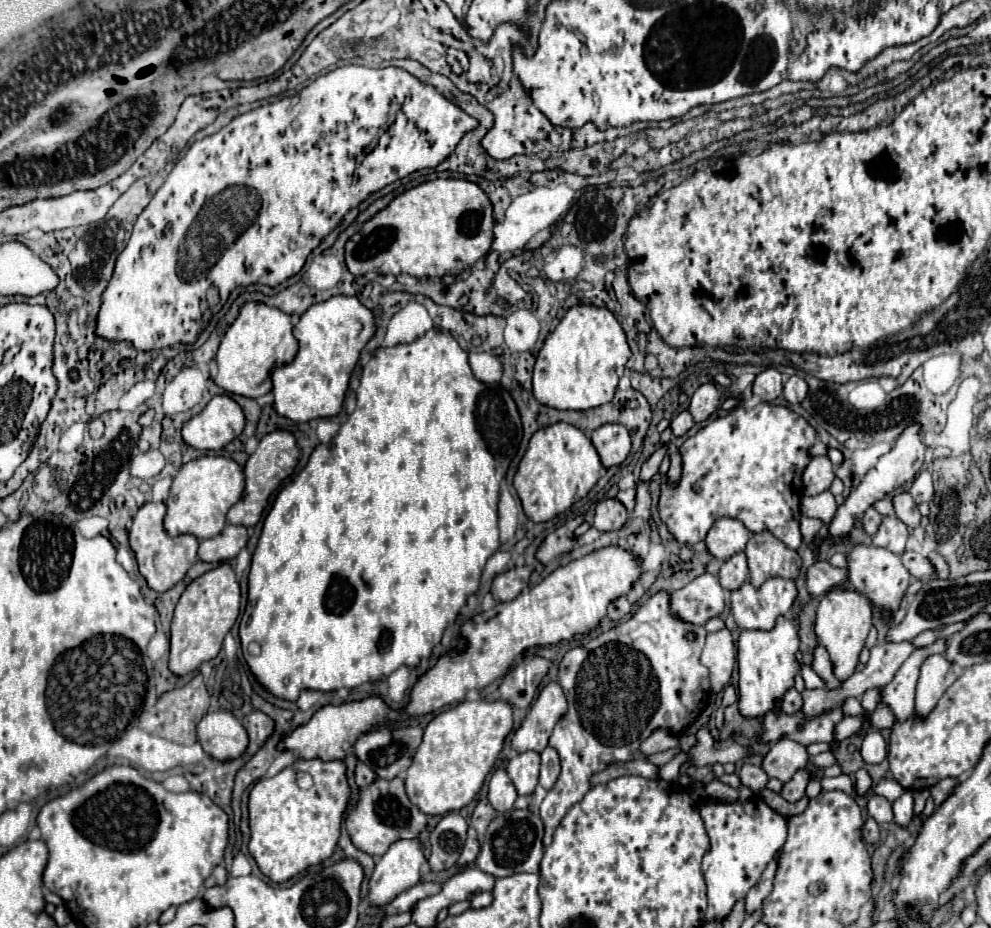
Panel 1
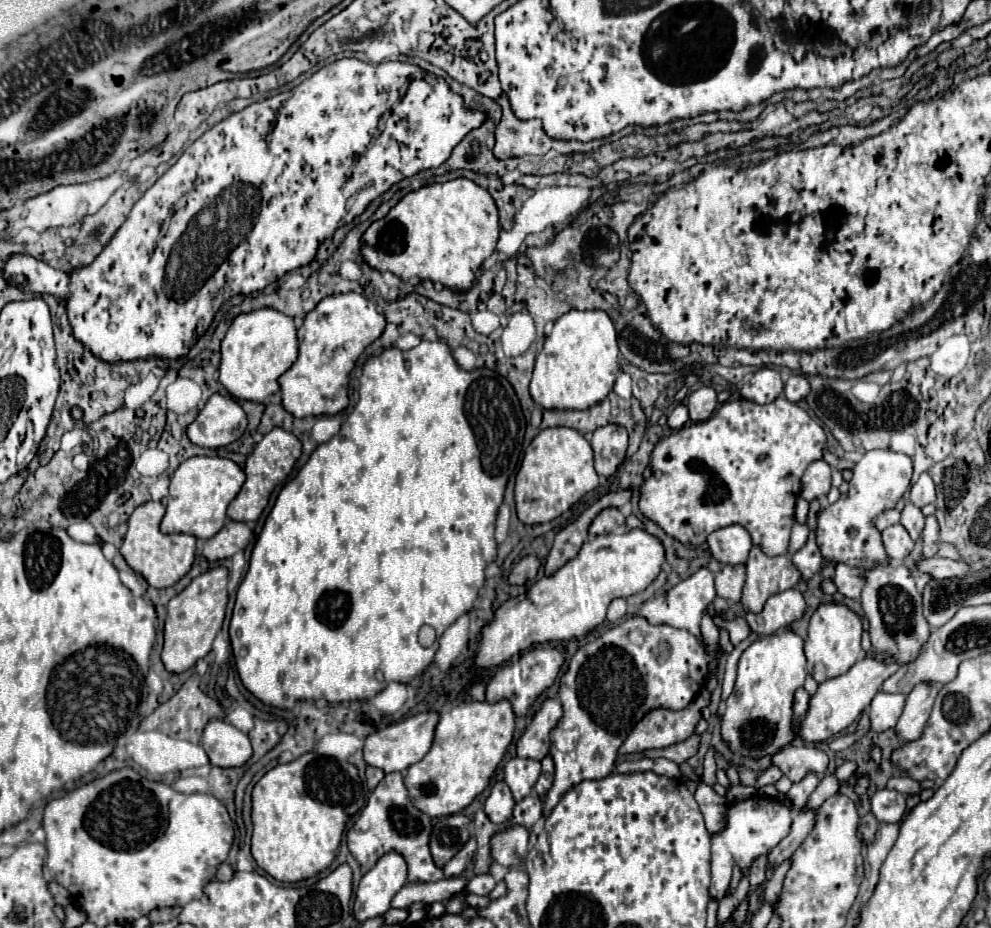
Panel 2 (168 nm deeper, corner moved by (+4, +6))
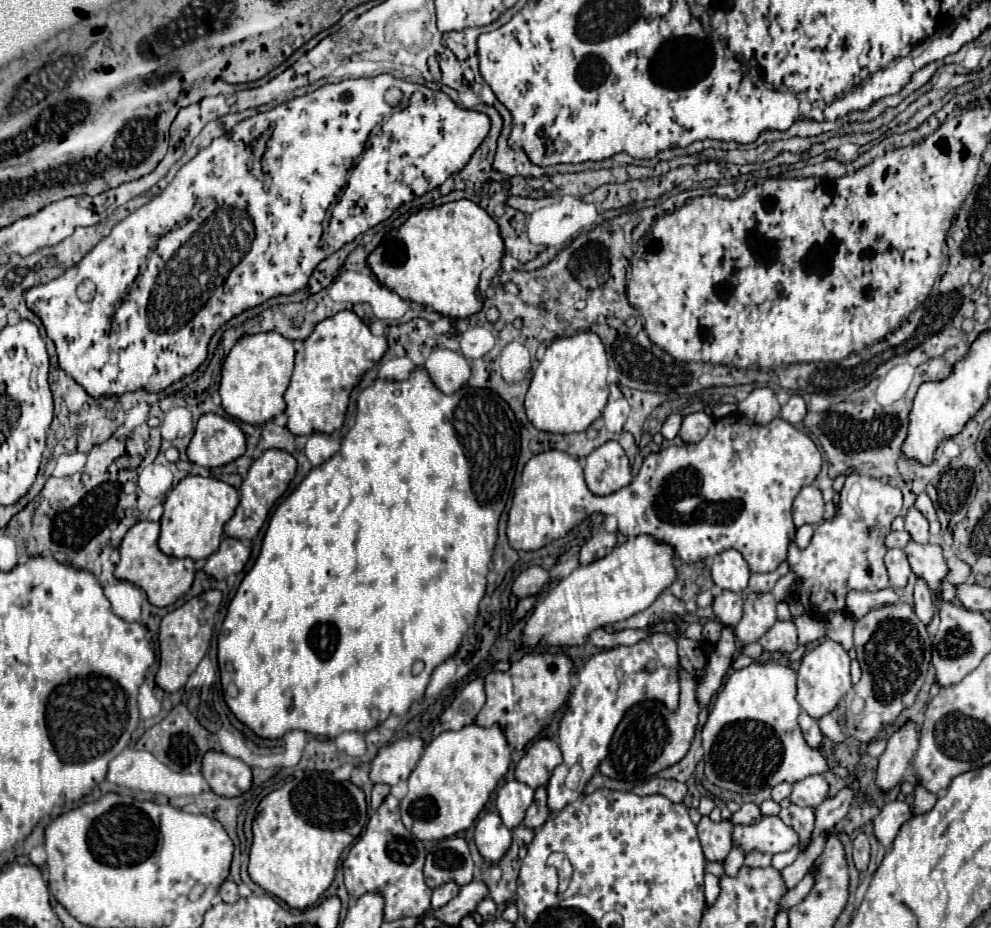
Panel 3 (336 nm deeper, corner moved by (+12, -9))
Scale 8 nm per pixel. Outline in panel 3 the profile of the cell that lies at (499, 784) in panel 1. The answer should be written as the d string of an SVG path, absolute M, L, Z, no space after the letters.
M486 813L476 823L476 847L486 863L496 865L512 845L512 833L504 827L498 813Z

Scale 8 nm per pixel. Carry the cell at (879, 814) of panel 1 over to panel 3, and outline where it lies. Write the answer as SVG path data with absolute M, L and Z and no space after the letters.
M894 801L894 803L886 803L882 807L882 811L878 813L878 817L874 819L874 835L876 839L890 849L892 841L896 839L900 827L912 817L912 809L908 803L904 801Z

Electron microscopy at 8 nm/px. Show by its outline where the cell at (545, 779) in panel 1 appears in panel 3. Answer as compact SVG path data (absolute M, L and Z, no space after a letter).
M538 787L536 789L536 795L534 795L534 803L528 807L526 811L526 817L524 817L524 827L528 829L536 829L540 825L546 823L550 815L550 809L546 805L546 789L544 787Z

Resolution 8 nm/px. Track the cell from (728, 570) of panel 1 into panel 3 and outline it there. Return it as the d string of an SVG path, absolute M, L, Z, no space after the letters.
M722 591L720 595L714 597L712 609L720 623L724 623L728 627L736 627L738 621L742 619L742 603L744 603L744 597L740 593Z

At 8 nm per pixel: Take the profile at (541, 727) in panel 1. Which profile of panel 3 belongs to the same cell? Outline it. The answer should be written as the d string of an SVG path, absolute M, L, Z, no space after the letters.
M540 739L532 743L528 753L520 759L516 767L516 779L532 789L546 787L554 767L558 767L560 763L562 763L562 753L558 745L552 739Z

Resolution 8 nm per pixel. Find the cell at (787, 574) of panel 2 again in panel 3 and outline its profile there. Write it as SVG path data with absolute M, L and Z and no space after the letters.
M754 593L744 599L744 617L736 625L742 645L756 643L776 623L776 601L772 593Z

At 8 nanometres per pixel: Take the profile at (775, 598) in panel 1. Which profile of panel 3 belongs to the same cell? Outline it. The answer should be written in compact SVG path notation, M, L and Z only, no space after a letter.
M776 621L776 625L760 639L760 645L768 653L792 653L798 647L794 621Z

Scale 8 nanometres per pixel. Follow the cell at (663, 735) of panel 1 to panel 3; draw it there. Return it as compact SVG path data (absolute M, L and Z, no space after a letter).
M684 667L678 669L678 683L680 703L676 711L670 711L660 701L640 701L626 711L626 715L622 717L614 731L608 757L598 767L602 775L630 783L644 783L662 769L678 763L688 753L698 727L700 707L696 701L696 681Z

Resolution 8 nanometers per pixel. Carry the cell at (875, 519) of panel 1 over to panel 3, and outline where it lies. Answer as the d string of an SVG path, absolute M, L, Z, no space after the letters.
M892 531L888 537L886 537L886 547L898 547L898 549L904 549L910 541L910 533L908 531Z

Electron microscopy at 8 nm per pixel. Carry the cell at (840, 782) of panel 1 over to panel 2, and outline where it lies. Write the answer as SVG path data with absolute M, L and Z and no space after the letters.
M830 774L830 776L824 776L822 780L820 780L820 784L818 784L818 788L810 794L810 798L808 798L808 802L806 802L806 806L802 808L802 812L808 812L808 810L816 810L826 798L830 798L830 796L834 796L836 792L840 790L840 782L838 782L838 778L834 776L834 774Z

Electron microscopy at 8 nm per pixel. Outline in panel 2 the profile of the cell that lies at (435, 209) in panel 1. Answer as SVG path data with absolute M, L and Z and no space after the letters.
M456 178L422 186L400 198L384 218L366 228L360 238L360 256L370 268L388 270L402 280L418 276L452 290L468 290L482 260L496 250L498 232L498 210L490 192L468 178Z

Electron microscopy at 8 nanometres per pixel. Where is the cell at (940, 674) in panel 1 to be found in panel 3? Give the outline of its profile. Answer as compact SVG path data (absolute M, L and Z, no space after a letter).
M906 723L902 729L898 729L898 733L888 739L888 747L880 757L876 769L876 785L882 793L888 793L902 781L916 749L918 731L914 723Z

